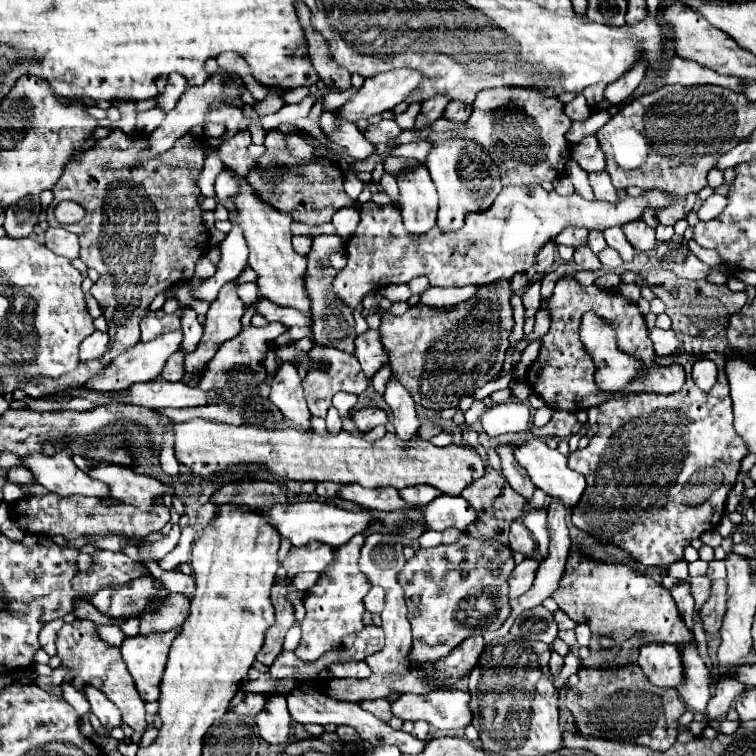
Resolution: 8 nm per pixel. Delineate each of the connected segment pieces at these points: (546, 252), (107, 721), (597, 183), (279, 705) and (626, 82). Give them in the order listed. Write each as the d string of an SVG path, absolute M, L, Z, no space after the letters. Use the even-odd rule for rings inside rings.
M549 241L549 245L543 245L541 251L537 253L537 263L535 263L535 271L537 273L547 273L553 265L555 259L555 243Z
M87 685L83 689L83 693L85 693L87 701L91 703L91 713L95 713L99 717L103 729L111 729L111 727L121 725L121 713L119 713L117 705L113 701L109 701L105 697L105 693L101 693L101 689Z
M591 175L591 187L593 187L595 199L601 199L601 201L617 201L617 197L619 197L617 189L611 185L609 175Z
M271 695L267 707L255 717L259 735L263 741L271 745L287 743L289 729L291 729L291 715L287 711L287 703L283 695Z
M641 57L637 61L637 65L633 65L633 69L625 71L617 81L613 81L613 83L607 85L605 99L611 105L621 105L635 91L635 87L641 83L643 75L645 75L645 57Z

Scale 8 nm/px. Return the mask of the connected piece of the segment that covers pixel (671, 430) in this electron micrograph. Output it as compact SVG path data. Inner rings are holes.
M719 353L719 361L717 361L717 365L719 365L719 379L717 379L717 383L715 383L715 387L713 387L711 391L701 391L701 389L693 383L691 373L687 371L687 383L683 385L681 391L677 391L677 393L673 393L673 395L667 395L667 397L647 397L647 393L639 393L639 395L631 395L631 397L625 399L625 401L623 401L623 399L611 399L611 401L605 401L605 403L599 405L599 409L601 409L599 419L597 419L597 423L599 423L599 433L597 433L595 437L591 437L591 441L589 441L589 445L587 445L585 449L581 449L581 451L577 449L575 455L569 455L569 467L571 467L573 471L581 473L581 475L585 477L585 481L587 481L587 487L585 487L585 493L583 493L579 505L575 505L575 507L571 509L571 521L573 521L573 525L575 525L577 529L589 533L589 535L595 537L599 543L613 543L613 545L621 547L623 551L627 551L627 553L629 553L637 563L641 563L641 565L669 565L669 563L679 561L679 559L683 557L683 549L685 549L693 539L697 539L703 531L709 531L709 529L713 531L713 529L719 525L719 521L721 521L721 517L723 517L723 513L725 513L727 493L731 491L731 487L733 487L733 483L735 483L735 477L737 477L737 473L739 473L741 459L747 455L745 441L741 441L741 439L737 437L735 429L733 429L733 409L731 409L731 397L729 397L729 383L727 383L725 371L723 371L725 359L727 359L727 357ZM699 467L717 467L717 469L723 469L723 473L721 473L721 475L723 475L723 481L721 481L719 489L713 489L711 495L699 495L703 489L709 487L709 485L703 485L703 481L695 481L695 483L689 485L689 489L687 489L689 477L691 477ZM683 489L687 489L687 493L685 493L685 495L679 495L679 491L683 491Z

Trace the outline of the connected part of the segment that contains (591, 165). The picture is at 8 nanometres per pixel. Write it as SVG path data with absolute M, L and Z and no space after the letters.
M591 135L591 137L585 137L581 143L577 143L573 149L571 149L571 157L579 163L581 169L589 169L587 173L593 173L593 171L603 171L605 169L605 157L603 157L603 151L599 149L599 143L597 139Z

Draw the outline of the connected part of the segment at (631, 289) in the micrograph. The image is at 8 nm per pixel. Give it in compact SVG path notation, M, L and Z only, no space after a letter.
M619 283L617 289L619 289L629 301L633 301L633 303L637 303L637 299L641 297L641 291L639 291L639 287L637 287L635 283L629 283L629 285L627 285L627 283Z

